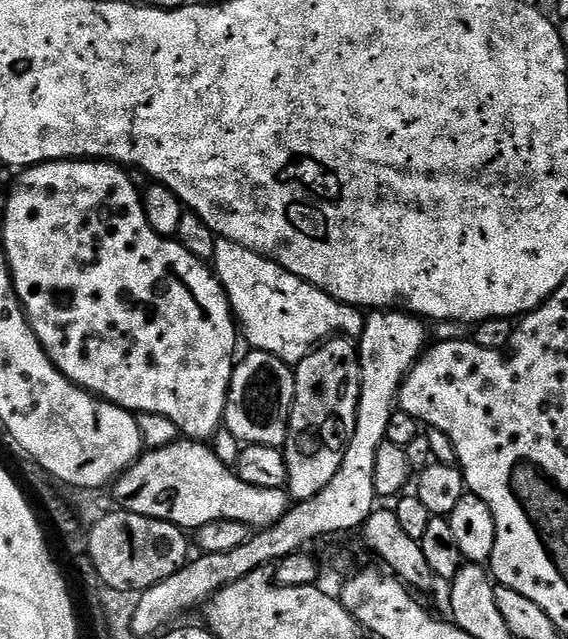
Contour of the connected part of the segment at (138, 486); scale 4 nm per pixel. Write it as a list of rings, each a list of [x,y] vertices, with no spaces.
[[[179,439],[163,449],[143,452],[137,462],[113,482],[113,489],[115,499],[122,504],[119,506],[125,512],[167,521],[183,531],[196,531],[204,527],[204,523],[216,523],[220,519],[244,523],[254,531],[266,529],[270,525],[275,525],[290,510],[292,504],[292,498],[286,489],[252,487],[252,483],[244,483],[244,479],[240,479],[231,466],[216,459],[214,450],[209,444],[189,439]]]

